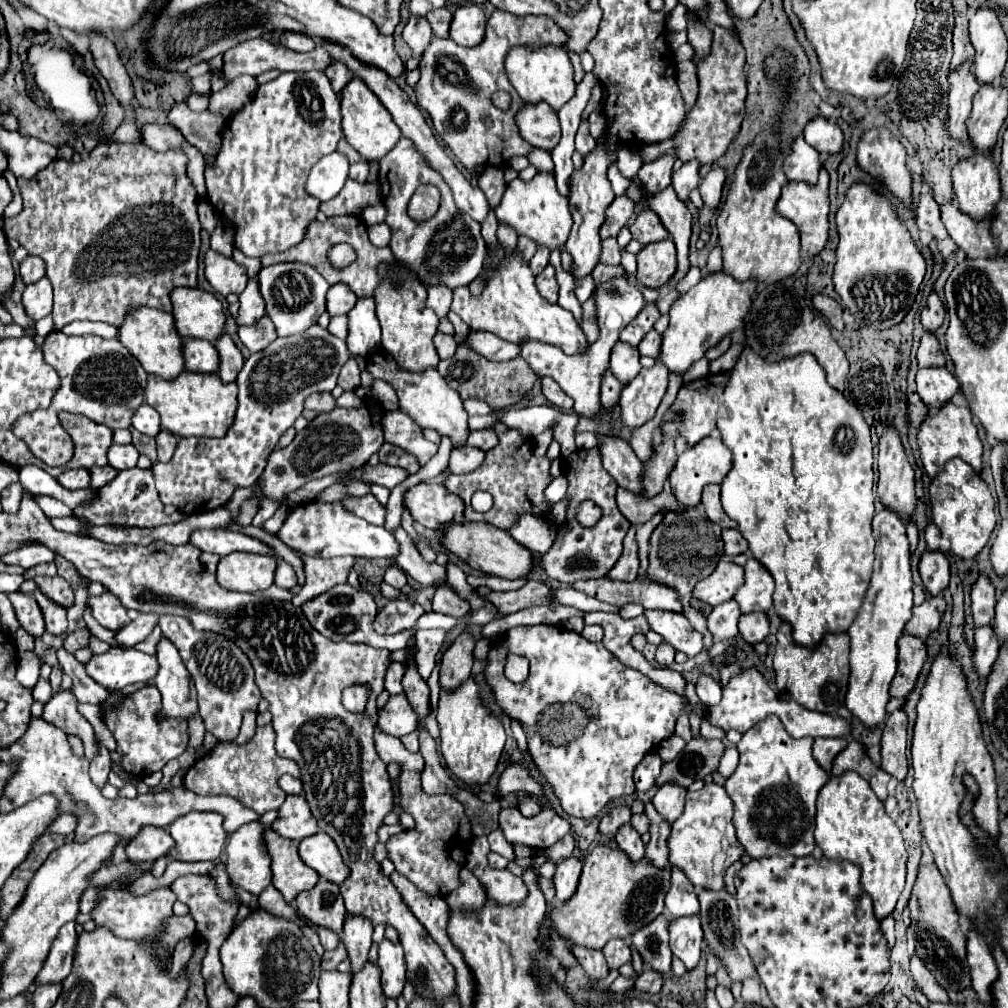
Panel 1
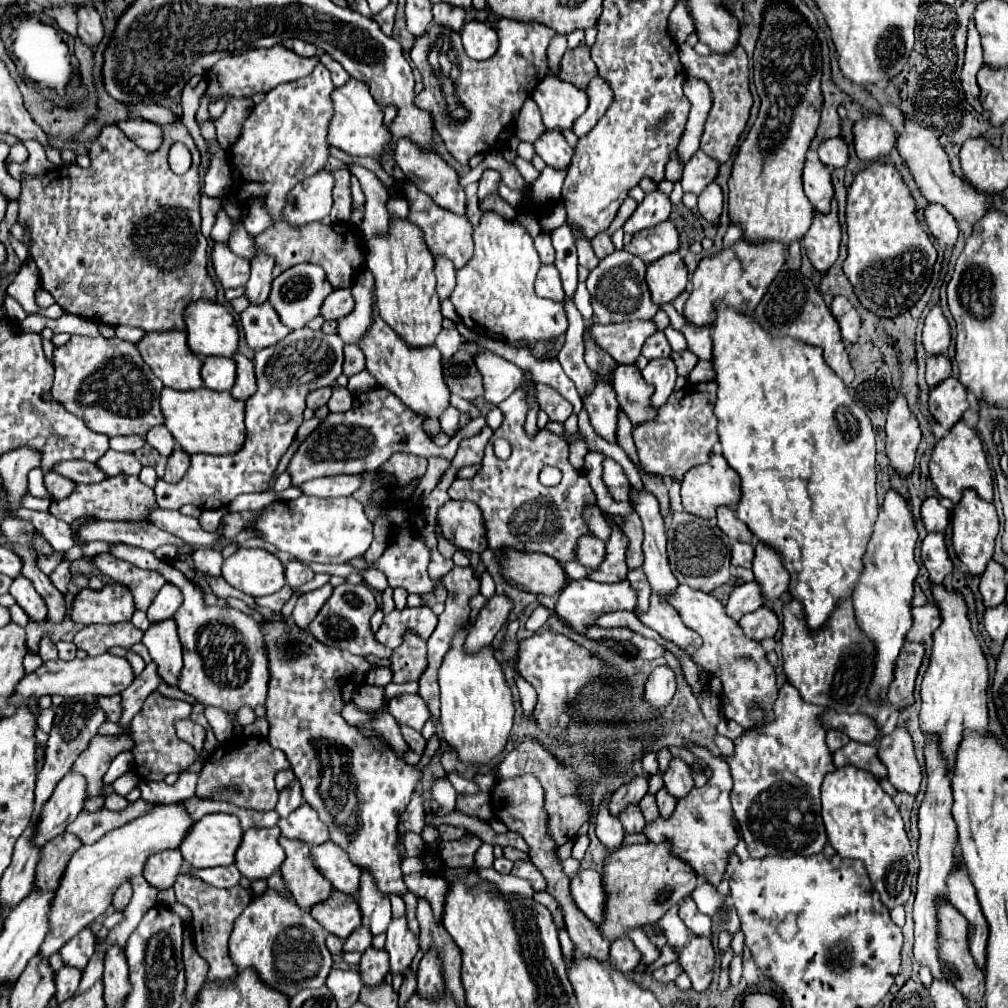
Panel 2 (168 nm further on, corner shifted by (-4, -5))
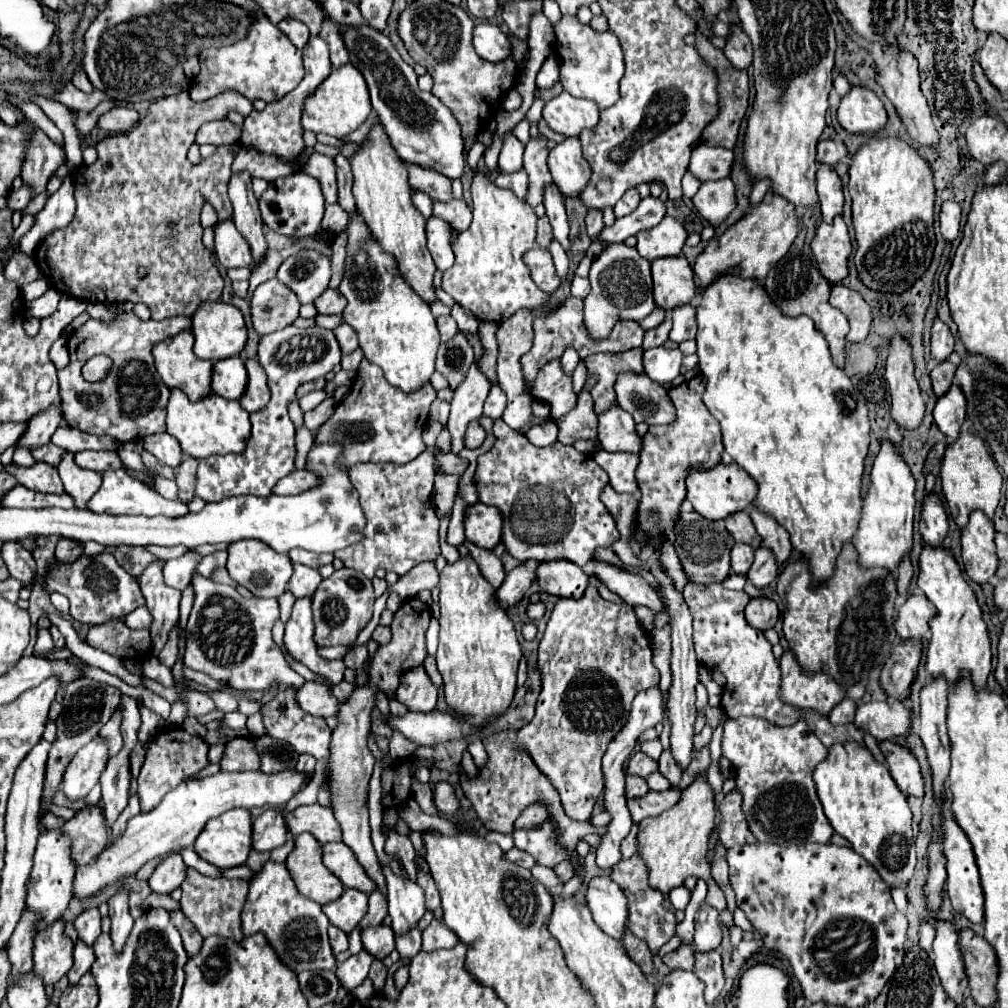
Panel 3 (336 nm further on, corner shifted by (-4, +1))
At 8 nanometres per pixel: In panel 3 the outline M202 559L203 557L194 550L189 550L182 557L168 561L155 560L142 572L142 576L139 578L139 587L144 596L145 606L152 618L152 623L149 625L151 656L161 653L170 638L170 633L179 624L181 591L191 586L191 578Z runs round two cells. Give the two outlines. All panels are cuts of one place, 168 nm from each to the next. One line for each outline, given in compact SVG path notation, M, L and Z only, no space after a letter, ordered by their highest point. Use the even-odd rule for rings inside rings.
M189 550L182 557L169 559L164 562L163 579L167 586L184 591L191 586L191 578L203 557L194 550Z
M155 560L139 578L139 587L145 606L150 612L151 656L157 656L164 649L170 633L179 624L179 603L181 592L167 586L163 579L165 561Z

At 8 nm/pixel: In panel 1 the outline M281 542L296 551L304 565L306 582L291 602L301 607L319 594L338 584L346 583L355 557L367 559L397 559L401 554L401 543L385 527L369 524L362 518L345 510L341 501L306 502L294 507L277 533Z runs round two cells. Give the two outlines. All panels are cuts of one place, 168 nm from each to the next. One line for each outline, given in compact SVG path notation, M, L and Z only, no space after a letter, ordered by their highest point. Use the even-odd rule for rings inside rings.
M341 501L306 502L294 507L277 533L281 542L292 550L319 558L361 557L367 559L397 559L401 543L385 527L369 524L345 510Z
M297 551L296 554L304 565L303 571L306 575L302 589L291 599L298 607L301 607L303 602L331 590L332 587L346 583L346 578L355 564L355 557L351 556L319 558L306 556Z

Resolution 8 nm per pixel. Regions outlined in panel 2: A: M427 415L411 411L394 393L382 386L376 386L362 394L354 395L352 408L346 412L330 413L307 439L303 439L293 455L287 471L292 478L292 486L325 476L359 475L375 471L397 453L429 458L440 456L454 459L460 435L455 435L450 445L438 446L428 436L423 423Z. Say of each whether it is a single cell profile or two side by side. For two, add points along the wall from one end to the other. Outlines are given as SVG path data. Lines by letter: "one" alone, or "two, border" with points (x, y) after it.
A: one

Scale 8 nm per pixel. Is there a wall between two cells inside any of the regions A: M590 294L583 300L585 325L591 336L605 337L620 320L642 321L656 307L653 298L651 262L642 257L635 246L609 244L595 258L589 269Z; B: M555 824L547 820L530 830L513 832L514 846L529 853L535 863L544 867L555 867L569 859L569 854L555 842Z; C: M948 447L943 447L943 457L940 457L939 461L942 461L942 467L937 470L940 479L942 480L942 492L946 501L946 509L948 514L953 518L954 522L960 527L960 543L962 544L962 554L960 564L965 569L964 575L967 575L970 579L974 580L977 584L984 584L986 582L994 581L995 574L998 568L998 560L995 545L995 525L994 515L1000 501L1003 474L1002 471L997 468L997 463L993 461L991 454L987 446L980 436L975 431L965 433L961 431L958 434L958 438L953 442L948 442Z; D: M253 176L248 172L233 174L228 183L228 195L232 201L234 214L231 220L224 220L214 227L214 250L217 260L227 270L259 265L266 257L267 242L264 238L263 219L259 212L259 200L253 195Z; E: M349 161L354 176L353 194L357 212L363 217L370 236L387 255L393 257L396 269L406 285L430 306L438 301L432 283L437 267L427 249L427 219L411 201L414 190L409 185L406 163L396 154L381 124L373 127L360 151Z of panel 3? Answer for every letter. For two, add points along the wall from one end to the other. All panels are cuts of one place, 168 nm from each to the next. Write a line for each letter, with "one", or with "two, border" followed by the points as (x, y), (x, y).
A: one
B: one
C: two, border (992, 519), (978, 508), (968, 517), (967, 523), (960, 529)
D: two, border (231, 219), (235, 228), (249, 247), (252, 265)
E: one

